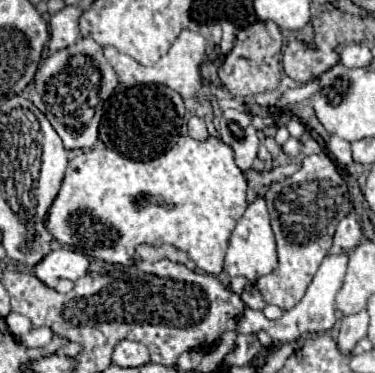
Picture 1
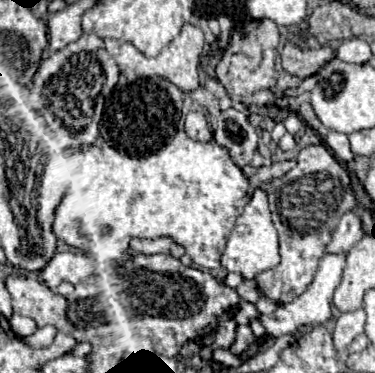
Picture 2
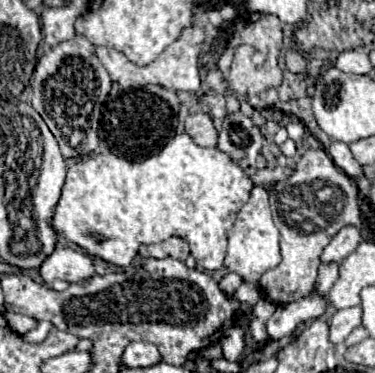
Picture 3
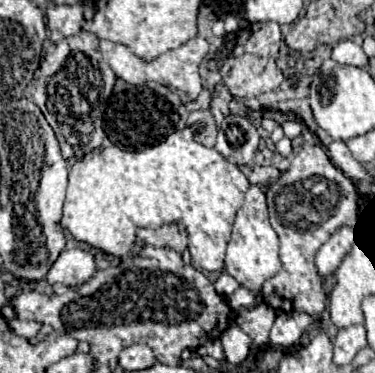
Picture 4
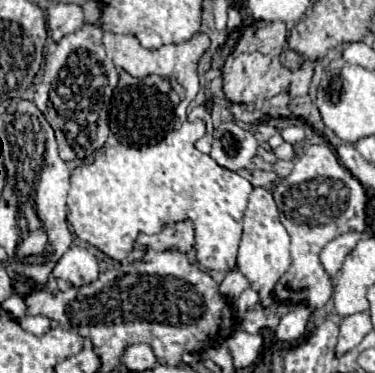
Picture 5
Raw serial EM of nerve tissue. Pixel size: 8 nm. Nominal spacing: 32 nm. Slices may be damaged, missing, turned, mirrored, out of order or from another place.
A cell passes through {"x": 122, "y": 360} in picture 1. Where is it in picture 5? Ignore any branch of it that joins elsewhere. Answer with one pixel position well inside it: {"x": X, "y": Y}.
{"x": 139, "y": 357}

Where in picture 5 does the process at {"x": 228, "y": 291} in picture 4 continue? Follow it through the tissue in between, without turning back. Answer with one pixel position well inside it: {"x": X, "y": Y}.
{"x": 235, "y": 284}

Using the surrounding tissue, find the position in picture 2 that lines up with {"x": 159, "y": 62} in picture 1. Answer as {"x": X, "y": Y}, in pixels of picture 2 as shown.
{"x": 161, "y": 55}

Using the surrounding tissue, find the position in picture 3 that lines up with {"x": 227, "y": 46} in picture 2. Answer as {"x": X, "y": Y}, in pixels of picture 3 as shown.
{"x": 232, "y": 38}

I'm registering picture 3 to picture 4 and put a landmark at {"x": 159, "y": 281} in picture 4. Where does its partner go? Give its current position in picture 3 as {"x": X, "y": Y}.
{"x": 164, "y": 287}

